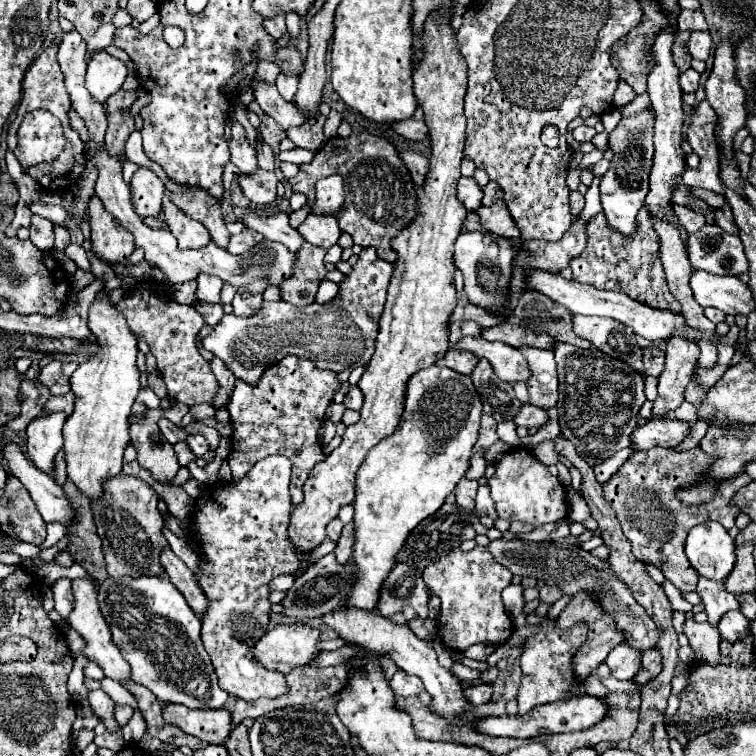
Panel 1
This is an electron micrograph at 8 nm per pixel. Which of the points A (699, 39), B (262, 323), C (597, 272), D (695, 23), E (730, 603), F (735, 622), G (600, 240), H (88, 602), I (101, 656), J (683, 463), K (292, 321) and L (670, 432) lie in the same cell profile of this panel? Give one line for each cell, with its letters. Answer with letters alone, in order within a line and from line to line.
A
B K
C G
D
E
F
H I
J
L

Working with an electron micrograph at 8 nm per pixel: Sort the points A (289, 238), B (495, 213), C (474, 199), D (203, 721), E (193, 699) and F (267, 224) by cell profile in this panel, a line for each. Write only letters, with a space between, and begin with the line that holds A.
A F
B
C
D
E

